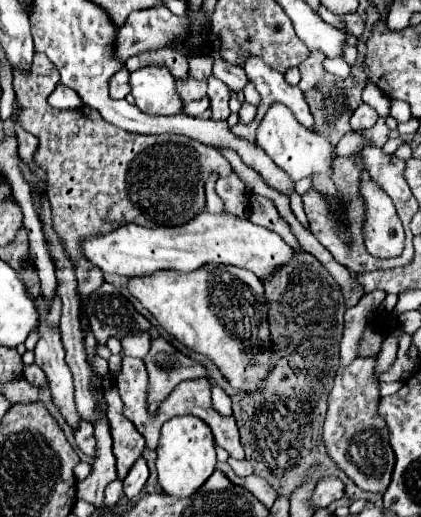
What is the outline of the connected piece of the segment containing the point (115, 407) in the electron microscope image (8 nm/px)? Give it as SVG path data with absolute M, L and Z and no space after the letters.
M119 357L109 359L111 375L103 381L103 387L105 387L107 419L109 419L111 435L113 435L113 455L117 457L117 475L119 475L119 479L125 479L131 465L141 457L145 439L141 437L141 433L137 433L135 425L131 421L127 421L123 415L123 401L117 393L115 379L113 379L121 371L119 363L121 363Z

